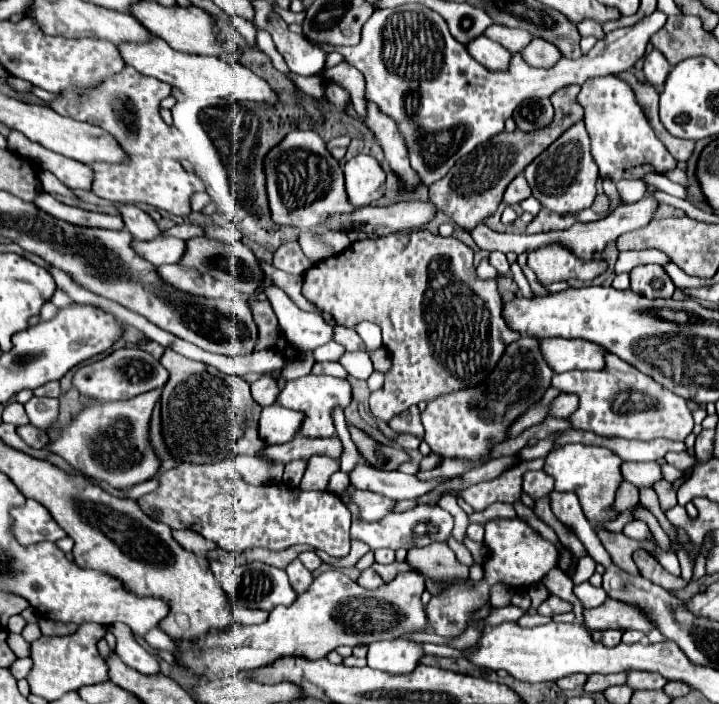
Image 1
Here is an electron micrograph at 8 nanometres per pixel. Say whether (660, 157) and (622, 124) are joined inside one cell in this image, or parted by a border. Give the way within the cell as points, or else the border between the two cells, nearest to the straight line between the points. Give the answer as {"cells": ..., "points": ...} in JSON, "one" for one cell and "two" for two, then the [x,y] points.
{"cells":"one","points":[[643,139]]}

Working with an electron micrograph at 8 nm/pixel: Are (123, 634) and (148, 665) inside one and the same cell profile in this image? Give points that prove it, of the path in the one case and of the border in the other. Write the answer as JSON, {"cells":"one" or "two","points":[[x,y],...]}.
{"cells":"one","points":[[136,651]]}

